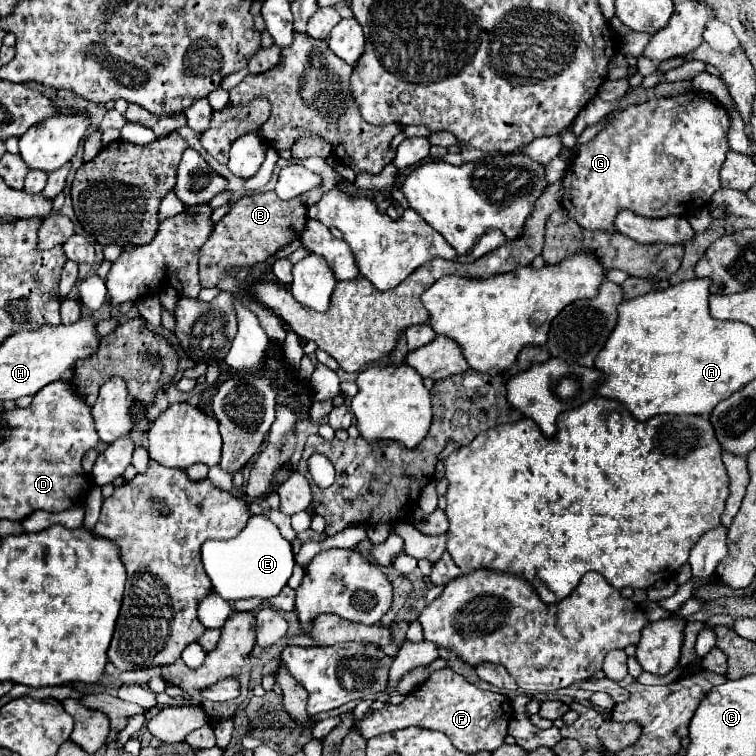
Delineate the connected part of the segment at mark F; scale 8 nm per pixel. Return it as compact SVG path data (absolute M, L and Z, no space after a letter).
M441 669L431 675L427 683L411 691L403 703L391 705L385 703L383 709L367 713L355 729L361 733L361 737L371 739L375 735L397 731L405 727L425 727L445 733L451 743L461 749L463 753L475 755L477 751L495 751L503 745L503 739L507 735L507 723L513 717L513 707L507 695L493 693L487 689L479 689L465 681L465 677L457 675L453 669Z

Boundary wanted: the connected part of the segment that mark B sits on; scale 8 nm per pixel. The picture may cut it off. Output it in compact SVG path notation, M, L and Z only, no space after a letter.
M275 191L267 193L253 193L241 197L237 203L231 205L231 211L221 219L221 223L215 227L215 231L209 235L205 245L201 247L199 253L199 278L203 288L213 288L217 281L223 277L223 267L225 265L255 265L265 261L267 257L275 255L279 249L289 245L293 239L299 239L307 221L307 209L299 199L293 201L281 201Z

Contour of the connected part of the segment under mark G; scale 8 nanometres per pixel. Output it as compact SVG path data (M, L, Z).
M697 91L681 93L681 97L659 97L633 105L613 117L613 121L589 143L579 145L573 163L567 167L563 177L563 197L561 207L573 221L583 229L595 231L615 231L615 215L623 209L633 211L641 217L669 217L669 215L689 215L711 203L713 193L719 185L719 171L729 151L729 115L727 111L703 97Z

